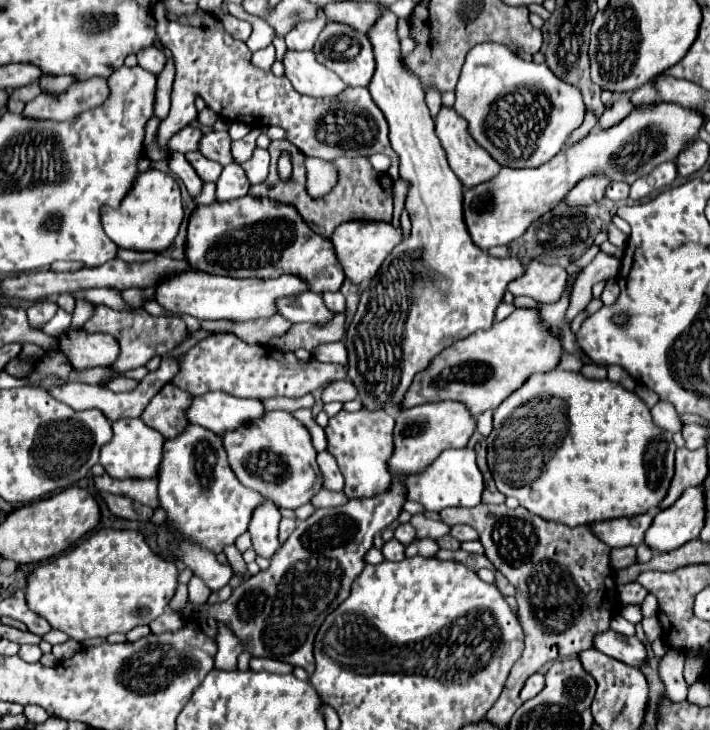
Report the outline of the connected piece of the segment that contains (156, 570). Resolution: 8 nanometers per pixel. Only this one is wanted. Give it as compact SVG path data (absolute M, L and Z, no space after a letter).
M101 528L79 542L67 554L39 564L27 578L27 604L33 612L43 616L53 628L65 632L73 640L105 638L113 632L127 634L139 624L151 624L169 606L177 584L179 570L173 560L155 554L141 532Z

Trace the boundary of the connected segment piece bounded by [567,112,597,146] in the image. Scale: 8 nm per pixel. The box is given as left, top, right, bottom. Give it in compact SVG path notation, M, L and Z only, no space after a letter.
M587 112L585 114L585 120L583 120L583 124L569 136L569 142L567 142L567 146L571 146L571 144L577 144L579 140L583 140L593 128L595 128L595 124L597 124L597 118L591 114L591 112Z

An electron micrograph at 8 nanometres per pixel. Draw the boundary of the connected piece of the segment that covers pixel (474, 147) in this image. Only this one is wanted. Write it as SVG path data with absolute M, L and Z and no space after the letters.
M441 108L439 116L435 120L435 132L447 152L447 160L449 160L451 170L463 182L465 188L473 188L475 184L483 184L483 182L495 178L499 174L499 168L503 168L497 160L493 160L487 154L487 150L483 150L479 144L475 144L473 136L467 130L467 122L453 108Z

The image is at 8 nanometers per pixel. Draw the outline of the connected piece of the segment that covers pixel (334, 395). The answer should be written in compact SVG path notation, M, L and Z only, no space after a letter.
M335 380L323 390L323 402L349 402L355 400L359 394L355 392L355 384L351 380Z

